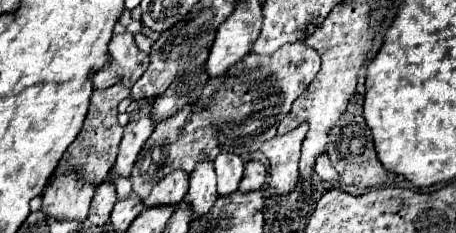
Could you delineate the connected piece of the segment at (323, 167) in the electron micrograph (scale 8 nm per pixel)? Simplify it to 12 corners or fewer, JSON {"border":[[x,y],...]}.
{"border":[[326,153],[316,159],[314,171],[322,181],[338,181]]}

